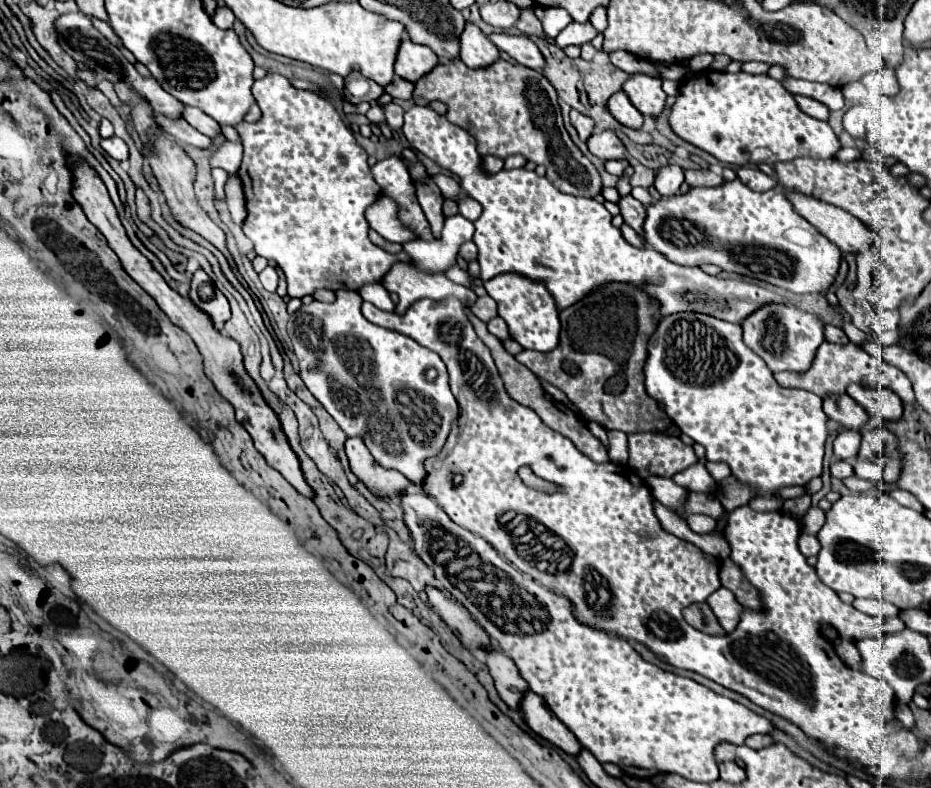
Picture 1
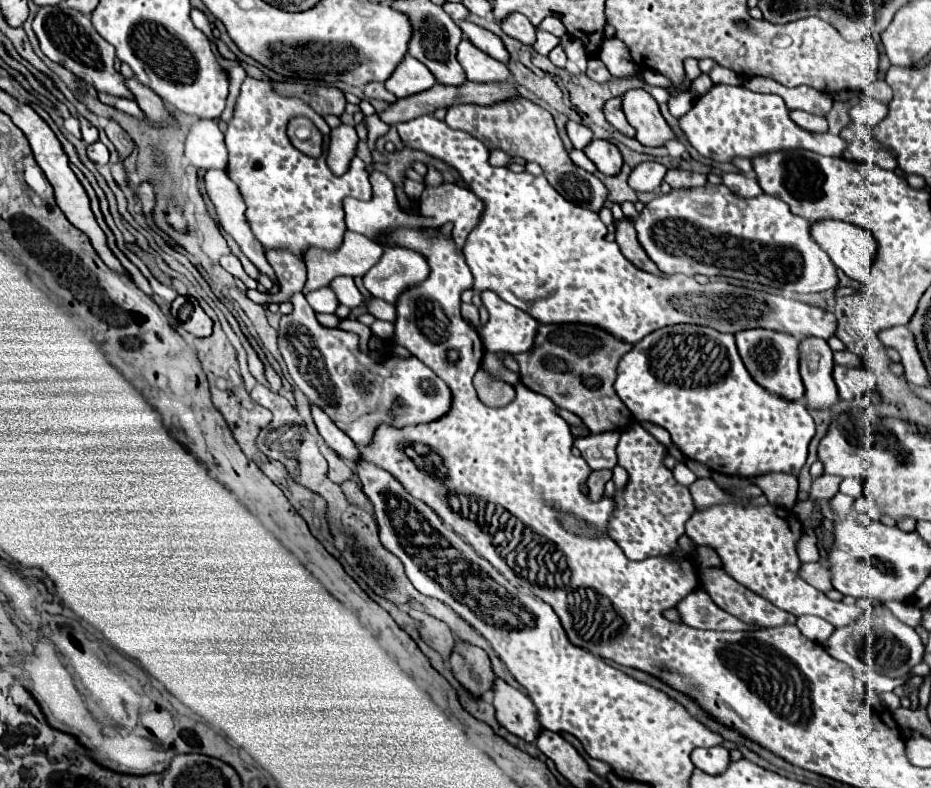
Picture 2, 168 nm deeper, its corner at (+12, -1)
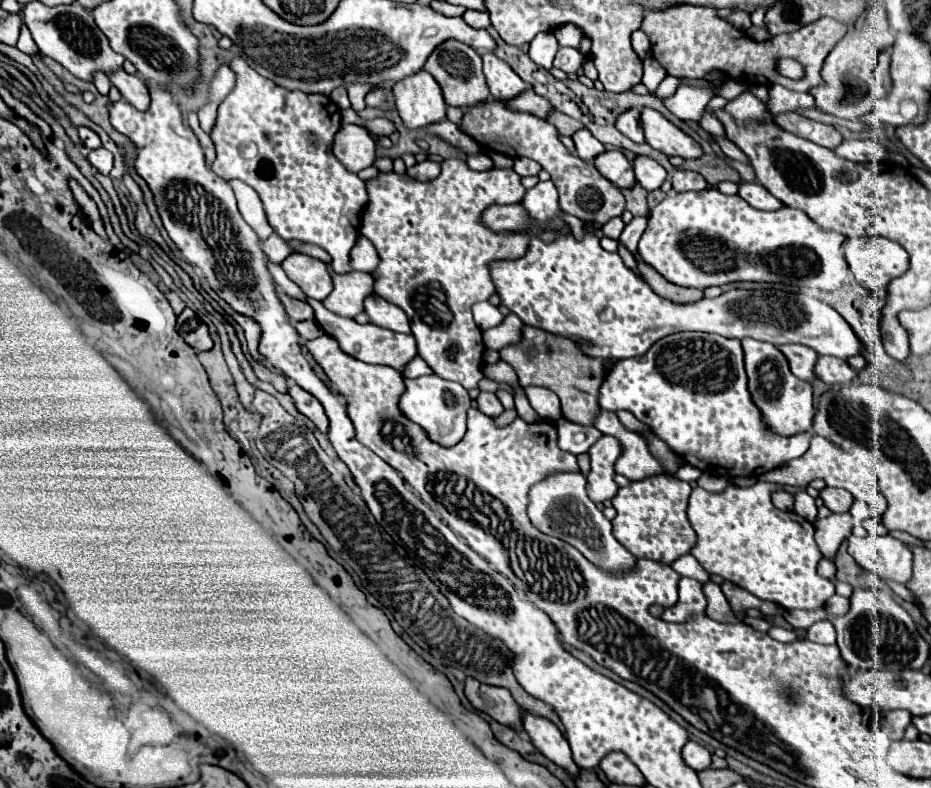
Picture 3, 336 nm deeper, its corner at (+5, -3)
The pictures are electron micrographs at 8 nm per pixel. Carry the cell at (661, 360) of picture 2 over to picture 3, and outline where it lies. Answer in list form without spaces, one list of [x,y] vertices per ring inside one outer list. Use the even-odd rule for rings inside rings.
[[[674,333],[660,339],[642,357],[622,359],[606,375],[600,391],[600,407],[606,411],[626,409],[646,423],[660,439],[664,439],[674,453],[686,463],[698,467],[704,473],[720,477],[758,477],[772,469],[786,465],[788,461],[802,457],[808,447],[812,433],[796,433],[784,437],[772,433],[764,421],[762,411],[754,405],[748,391],[748,377],[744,371],[744,353],[740,339],[726,339],[712,333]]]

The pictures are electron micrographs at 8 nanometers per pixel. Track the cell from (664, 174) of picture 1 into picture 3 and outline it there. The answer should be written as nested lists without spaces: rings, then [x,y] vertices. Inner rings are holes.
[[[644,155],[636,157],[634,173],[636,173],[636,181],[646,191],[656,191],[666,181],[666,169],[662,165],[658,165],[656,161],[652,161],[650,157],[644,157]]]

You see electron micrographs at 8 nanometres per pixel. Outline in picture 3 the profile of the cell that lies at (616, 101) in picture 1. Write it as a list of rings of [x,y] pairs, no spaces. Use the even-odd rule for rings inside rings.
[[[628,109],[622,115],[618,115],[616,119],[616,129],[620,133],[624,133],[626,137],[630,137],[636,143],[644,141],[644,131],[640,125],[640,109]]]

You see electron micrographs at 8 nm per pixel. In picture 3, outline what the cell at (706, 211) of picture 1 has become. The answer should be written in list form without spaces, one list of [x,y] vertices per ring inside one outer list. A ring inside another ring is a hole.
[[[712,187],[698,193],[670,193],[662,203],[658,203],[650,213],[648,229],[638,243],[638,253],[666,279],[684,287],[704,289],[734,281],[766,281],[836,291],[844,285],[848,275],[842,243],[844,235],[822,231],[806,213],[798,209],[780,207],[776,211],[760,211],[750,207],[740,195],[724,195]]]

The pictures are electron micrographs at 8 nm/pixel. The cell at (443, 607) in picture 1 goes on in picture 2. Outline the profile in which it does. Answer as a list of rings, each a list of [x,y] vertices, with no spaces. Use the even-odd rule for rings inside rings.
[[[455,643],[453,655],[451,655],[451,671],[455,679],[473,695],[475,699],[481,699],[487,691],[493,689],[495,673],[491,669],[489,657],[483,649],[477,649],[473,645]]]

